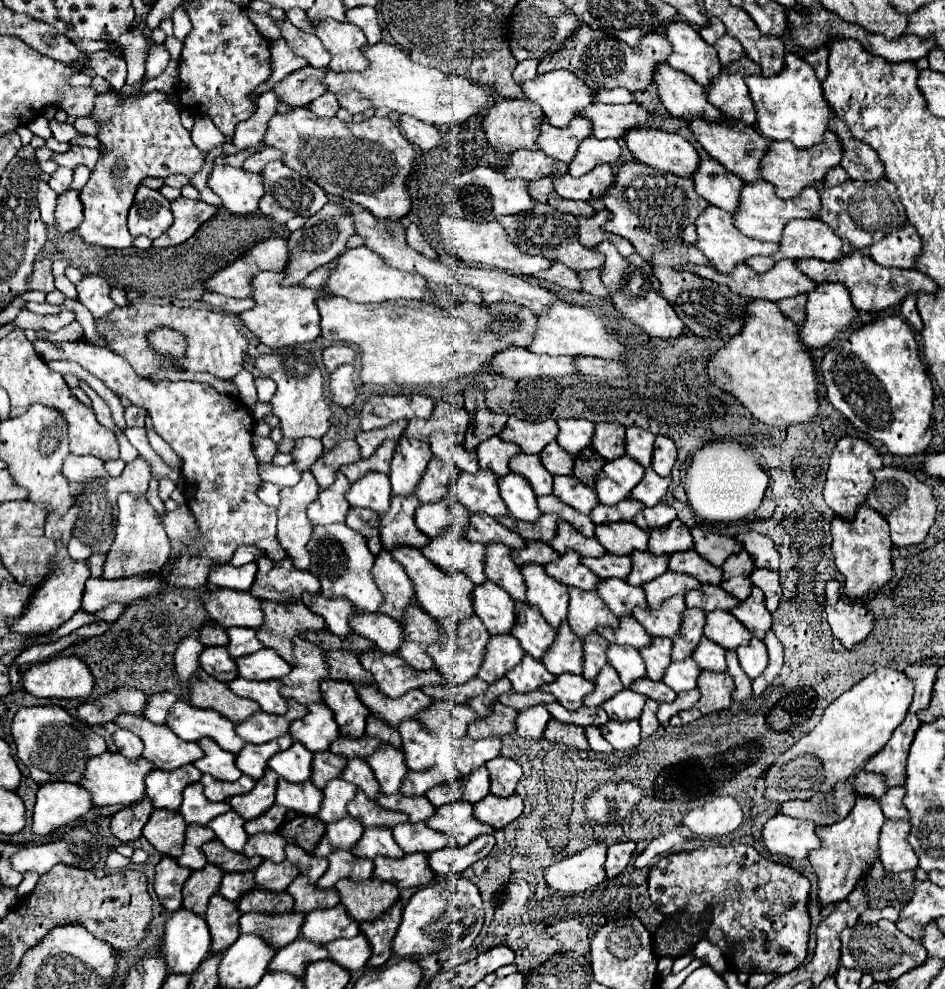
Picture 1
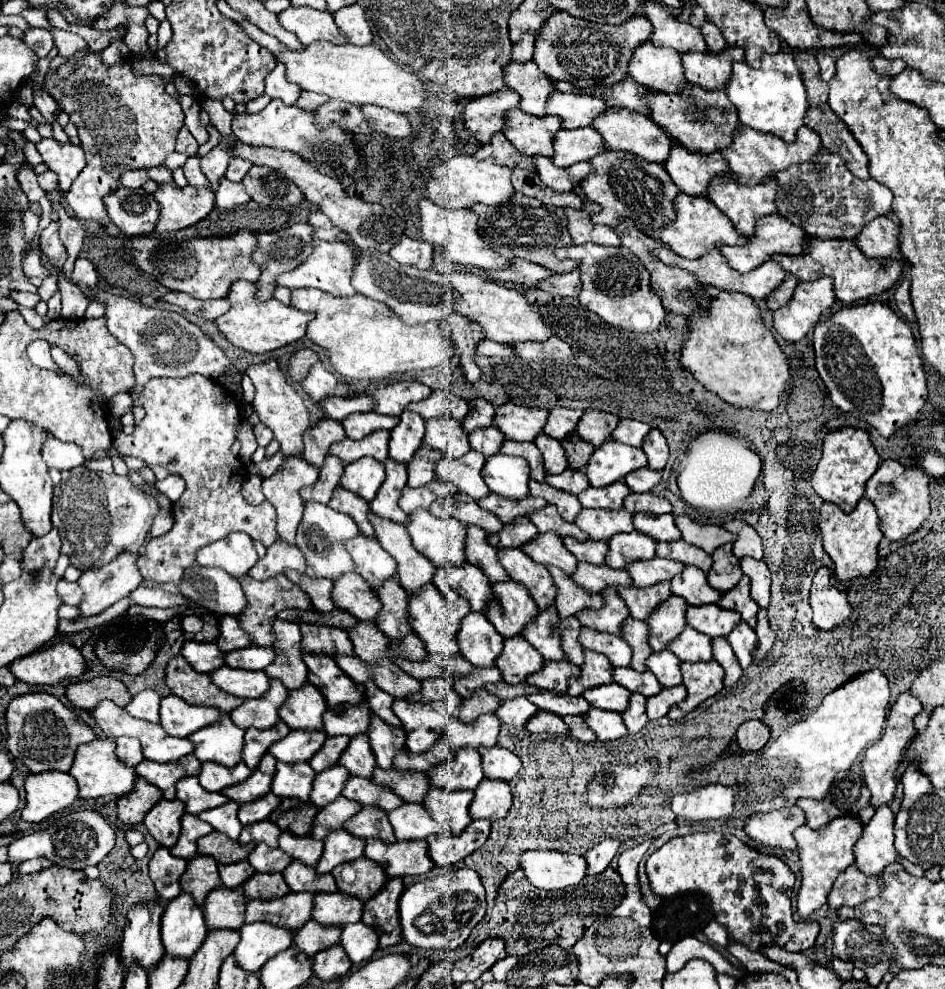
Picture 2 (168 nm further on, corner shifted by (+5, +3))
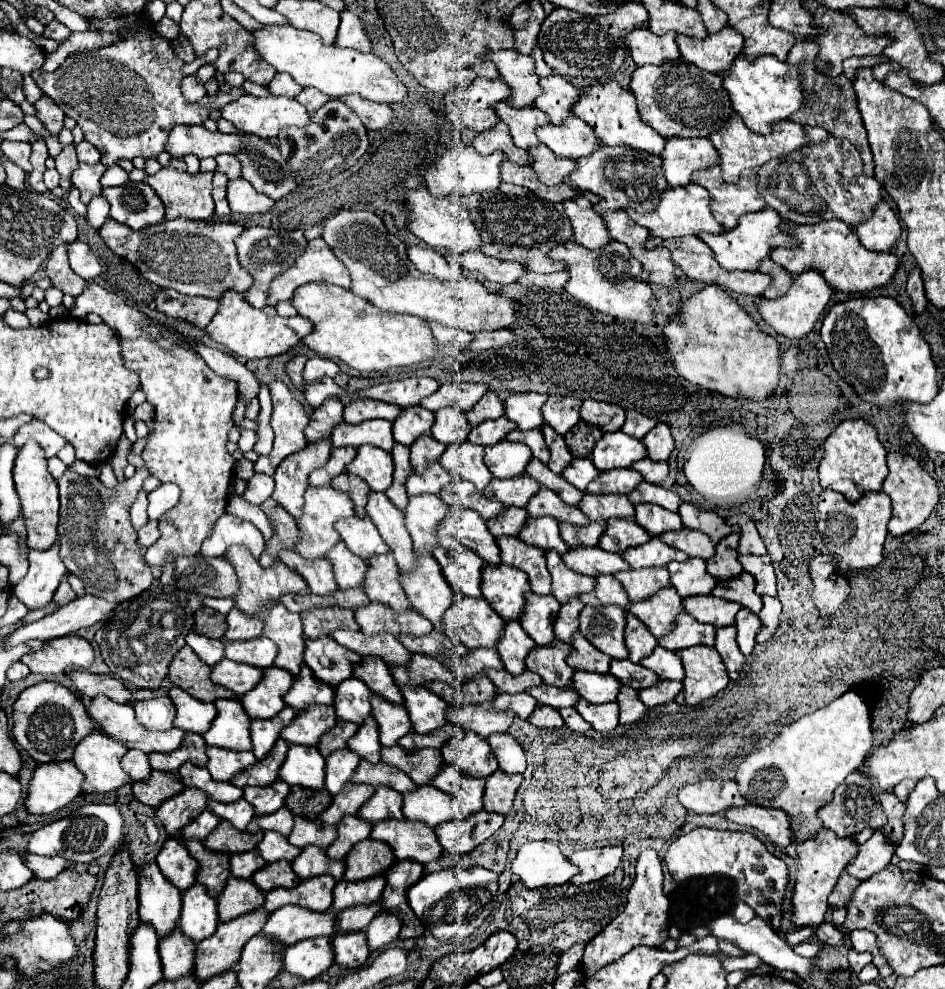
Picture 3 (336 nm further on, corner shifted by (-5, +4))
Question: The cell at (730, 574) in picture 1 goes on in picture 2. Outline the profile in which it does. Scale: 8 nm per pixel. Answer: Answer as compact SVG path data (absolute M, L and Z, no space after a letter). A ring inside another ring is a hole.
M721 545L715 553L713 553L713 567L707 573L709 585L721 593L733 589L739 579L743 577L741 573L741 565L739 559L733 555L733 545Z

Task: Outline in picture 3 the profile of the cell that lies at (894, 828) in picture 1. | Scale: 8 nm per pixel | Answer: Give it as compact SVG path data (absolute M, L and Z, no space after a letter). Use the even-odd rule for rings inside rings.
M877 830L865 844L859 846L857 856L847 864L845 872L859 880L867 880L891 862L891 856L895 854L893 850L895 846L887 840L887 836L881 830Z

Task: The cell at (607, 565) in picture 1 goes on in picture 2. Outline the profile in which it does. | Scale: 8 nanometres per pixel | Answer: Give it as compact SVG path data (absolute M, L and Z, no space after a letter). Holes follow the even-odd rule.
M565 537L563 543L577 557L577 561L585 561L585 563L593 563L593 565L605 565L605 557L609 551L609 545L605 541L589 539L585 543L579 543L579 541L573 541L571 537Z

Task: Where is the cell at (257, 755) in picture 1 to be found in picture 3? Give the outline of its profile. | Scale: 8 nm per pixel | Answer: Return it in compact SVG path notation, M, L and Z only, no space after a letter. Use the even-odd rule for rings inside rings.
M285 706L283 712L279 712L279 716L273 716L271 720L253 720L251 722L251 740L253 740L253 754L257 760L261 760L275 744L275 740L279 738L279 732L291 724L291 720L295 718L295 710Z

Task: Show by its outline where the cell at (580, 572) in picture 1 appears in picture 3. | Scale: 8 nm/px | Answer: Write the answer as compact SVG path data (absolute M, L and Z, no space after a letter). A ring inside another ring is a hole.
M529 516L529 520L525 522L525 526L521 528L521 532L517 536L523 542L527 542L531 546L539 546L543 550L557 550L559 554L569 550L569 546L563 542L563 538L559 534L557 520L551 516L541 516L541 518Z

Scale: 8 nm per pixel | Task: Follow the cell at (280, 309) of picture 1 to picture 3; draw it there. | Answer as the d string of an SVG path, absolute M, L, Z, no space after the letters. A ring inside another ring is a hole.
M223 292L219 298L219 310L205 328L207 334L221 346L225 346L229 352L239 354L243 358L255 360L255 358L271 358L285 354L291 350L295 344L301 342L303 336L307 336L313 328L313 324L303 318L303 316L293 316L293 318L283 318L275 312L275 308L251 308L241 292Z

